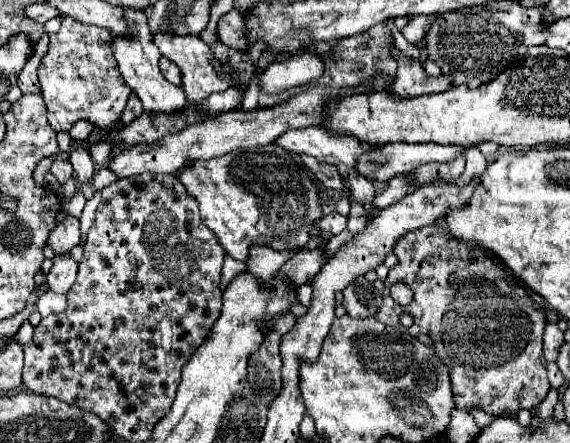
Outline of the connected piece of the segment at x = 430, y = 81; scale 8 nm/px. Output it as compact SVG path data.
M396 46L390 48L394 52L394 60L398 62L398 74L392 84L394 96L402 98L414 98L424 94L436 94L446 92L446 88L452 88L452 78L440 74L438 78L432 78L424 72L418 60L410 60L406 54L402 54Z

